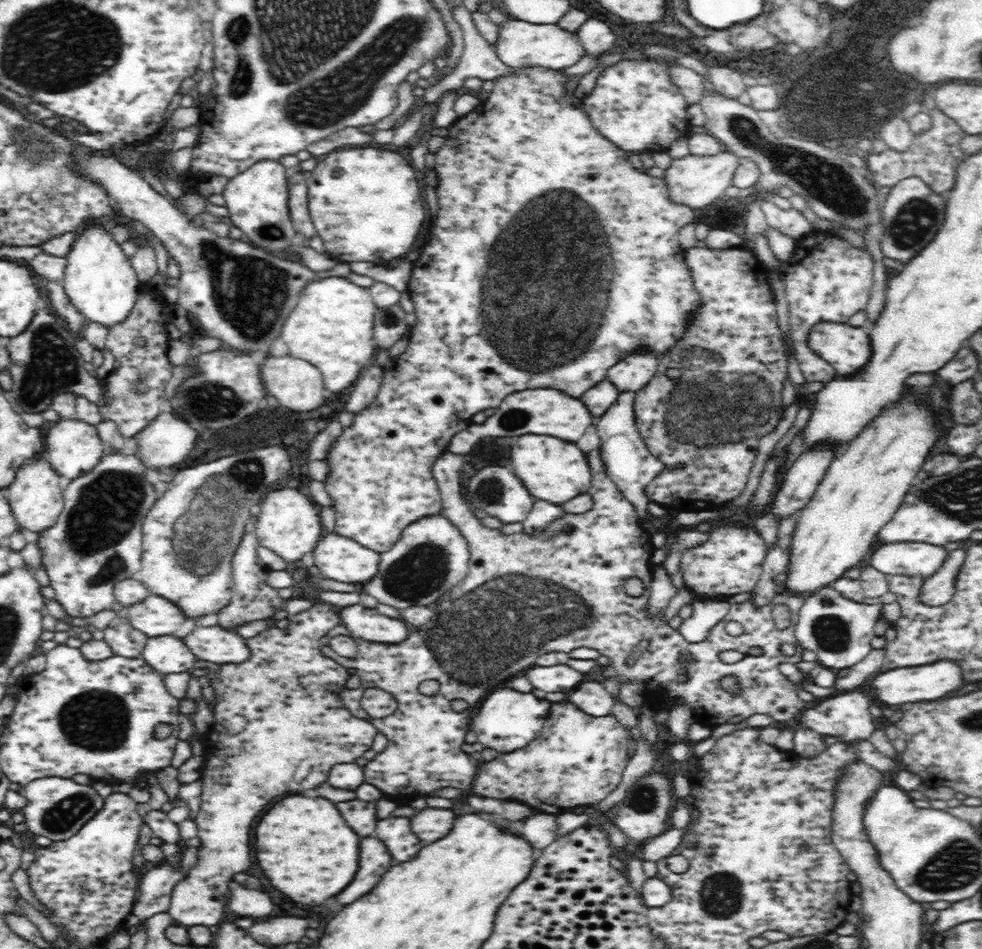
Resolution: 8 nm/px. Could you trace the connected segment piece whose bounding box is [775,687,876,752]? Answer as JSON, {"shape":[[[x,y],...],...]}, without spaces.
{"shape":[[[864,687],[842,692],[835,697],[823,699],[816,707],[804,711],[800,716],[801,720],[797,720],[796,723],[785,730],[781,729],[775,747],[786,750],[786,752],[790,750],[791,752],[793,748],[793,731],[800,728],[800,726],[808,727],[824,737],[836,738],[841,743],[851,746],[860,741],[868,741],[870,735],[876,730],[876,726],[874,726],[874,717],[870,713],[870,706],[872,706],[873,701],[868,696],[864,696],[862,690],[864,690]]]}

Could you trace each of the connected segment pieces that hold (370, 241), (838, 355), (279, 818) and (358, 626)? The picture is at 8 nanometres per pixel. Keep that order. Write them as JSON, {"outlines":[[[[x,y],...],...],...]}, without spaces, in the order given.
{"outlines":[[[[354,148],[330,152],[317,167],[310,171],[305,181],[309,192],[309,209],[317,234],[326,244],[326,252],[340,263],[374,262],[400,258],[410,252],[426,222],[426,208],[420,196],[420,184],[414,168],[396,152],[384,152],[378,148]]],[[[824,323],[811,332],[808,343],[836,369],[838,378],[862,375],[874,359],[874,344],[866,327]]],[[[290,796],[280,800],[280,804],[276,804],[276,808],[272,808],[272,812],[268,812],[268,816],[264,816],[264,820],[258,824],[256,848],[258,866],[270,884],[304,906],[322,906],[332,896],[338,896],[356,878],[360,862],[360,838],[352,832],[352,828],[348,828],[336,804],[324,798],[310,800],[304,796]]],[[[359,604],[338,611],[350,636],[366,643],[396,646],[408,639],[410,630],[413,630],[401,619],[382,615],[376,609],[367,609]]]]}

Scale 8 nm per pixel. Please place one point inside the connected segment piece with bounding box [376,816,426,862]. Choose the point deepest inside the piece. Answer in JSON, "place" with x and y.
{"place":[395,832]}

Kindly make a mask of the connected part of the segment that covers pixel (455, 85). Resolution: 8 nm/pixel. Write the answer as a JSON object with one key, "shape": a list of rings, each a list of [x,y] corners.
{"shape":[[[465,8],[456,11],[453,17],[461,26],[464,36],[464,50],[462,50],[462,55],[453,73],[441,79],[436,79],[434,84],[425,89],[425,106],[434,103],[437,98],[443,96],[446,91],[460,91],[460,86],[462,86],[462,82],[464,82],[466,76],[480,78],[483,81],[492,81],[499,76],[504,76],[505,70],[509,68],[509,66],[498,56],[495,48],[490,46],[480,35],[480,31],[476,28],[473,16],[468,13]]]}

